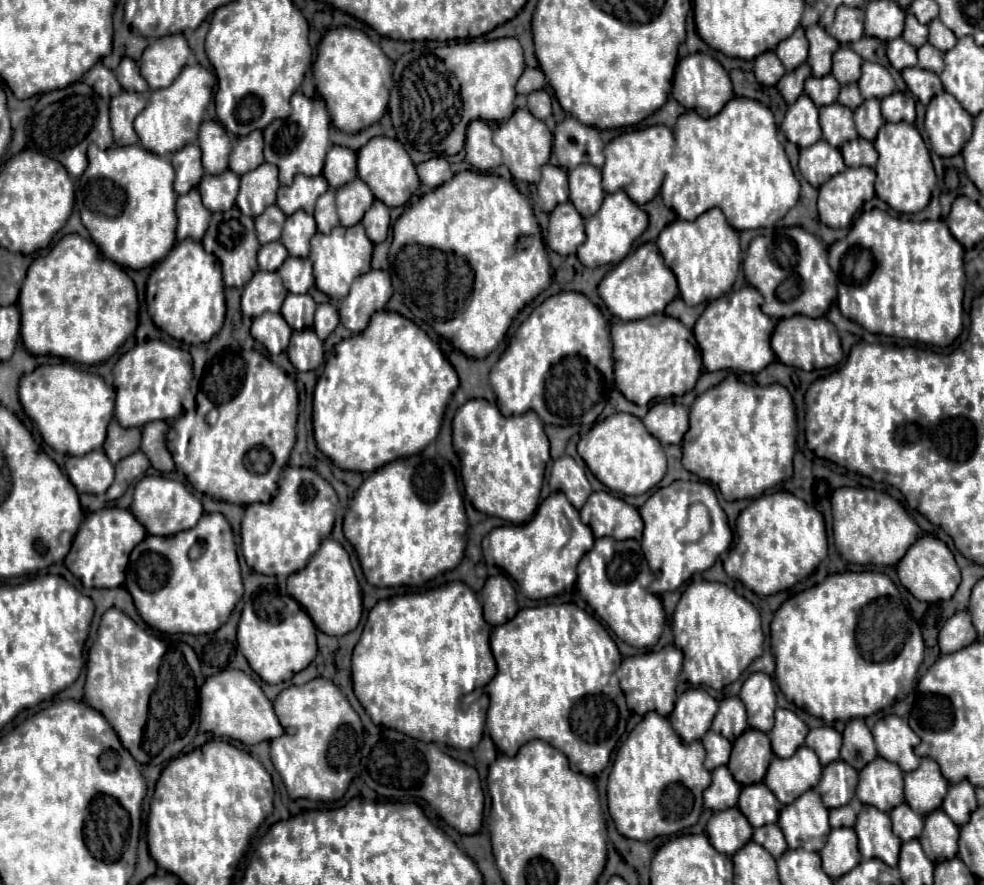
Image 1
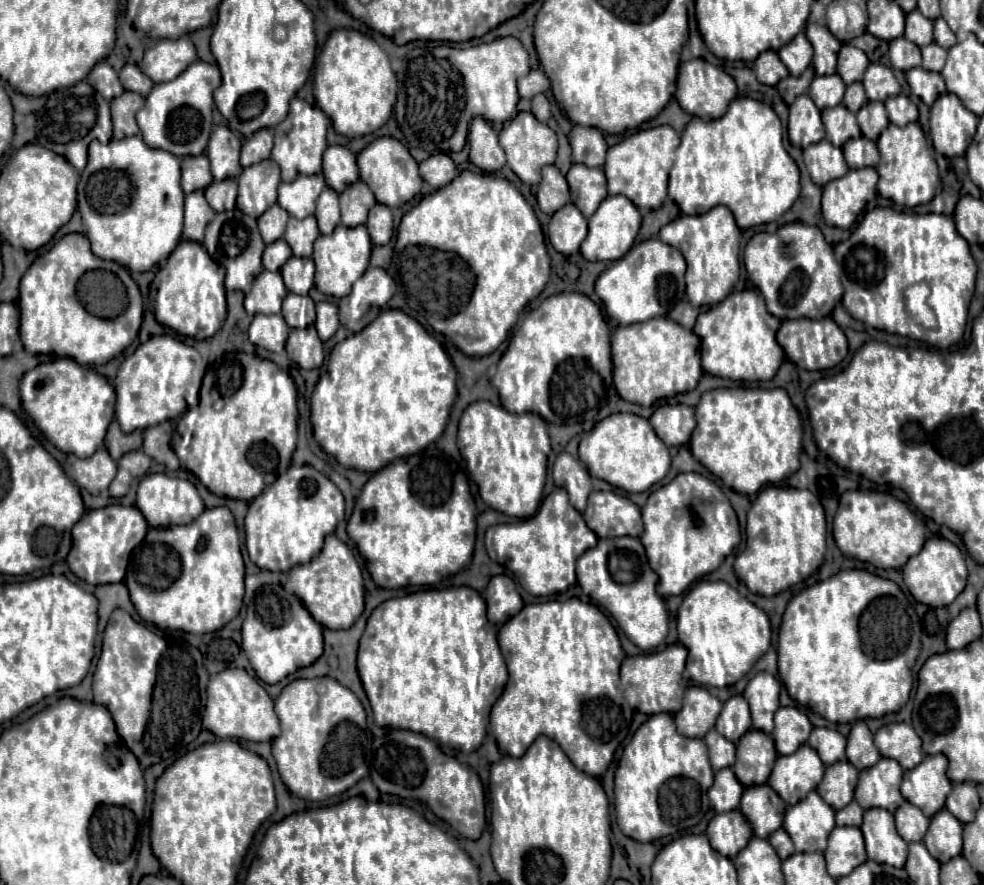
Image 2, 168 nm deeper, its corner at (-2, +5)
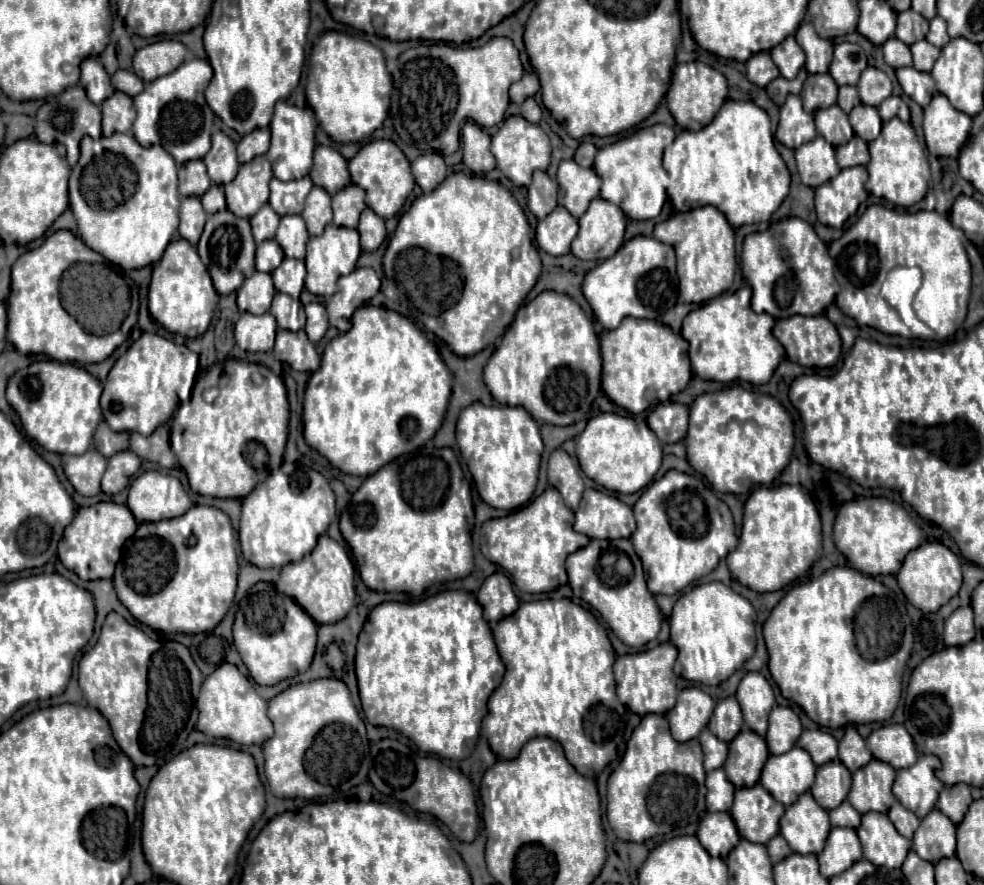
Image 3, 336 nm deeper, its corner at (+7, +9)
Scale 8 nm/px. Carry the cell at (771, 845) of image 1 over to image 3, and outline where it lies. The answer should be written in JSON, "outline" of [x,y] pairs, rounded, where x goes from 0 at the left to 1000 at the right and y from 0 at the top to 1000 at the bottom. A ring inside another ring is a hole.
{"outline":[[[793,942],[787,949],[783,949],[783,954],[778,954],[778,960],[780,960],[780,967],[783,967],[785,976],[791,976],[791,972],[797,972],[799,967],[805,965],[803,956],[799,954],[799,949]]]}

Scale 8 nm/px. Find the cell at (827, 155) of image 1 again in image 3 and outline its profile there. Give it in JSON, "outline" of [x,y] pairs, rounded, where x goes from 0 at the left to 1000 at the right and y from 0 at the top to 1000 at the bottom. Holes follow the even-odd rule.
{"outline":[[[829,154],[827,158],[815,163],[809,169],[809,185],[815,208],[823,212],[829,212],[839,203],[846,203],[854,194],[848,167],[839,158],[835,158],[835,154]]]}

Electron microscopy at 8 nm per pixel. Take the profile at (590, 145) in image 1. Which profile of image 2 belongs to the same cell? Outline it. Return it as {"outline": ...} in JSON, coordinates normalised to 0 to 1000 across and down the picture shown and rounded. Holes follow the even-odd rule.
{"outline":[[[582,140],[578,151],[578,163],[582,169],[582,183],[607,188],[607,190],[615,185],[617,160],[613,158],[613,151],[607,145]]]}

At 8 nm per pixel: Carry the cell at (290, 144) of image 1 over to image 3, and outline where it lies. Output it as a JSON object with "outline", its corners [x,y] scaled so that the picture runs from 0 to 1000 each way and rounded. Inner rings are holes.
{"outline":[[[285,113],[278,122],[278,133],[274,138],[276,147],[276,163],[270,174],[270,179],[276,183],[276,194],[283,203],[303,203],[307,199],[313,199],[315,185],[317,185],[317,172],[321,165],[319,158],[319,129],[315,122],[301,122],[289,113]]]}

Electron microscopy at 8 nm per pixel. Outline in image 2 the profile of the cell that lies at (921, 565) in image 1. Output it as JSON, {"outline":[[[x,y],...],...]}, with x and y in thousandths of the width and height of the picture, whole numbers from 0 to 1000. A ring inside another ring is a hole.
{"outline":[[[948,606],[940,612],[938,621],[918,640],[918,655],[930,678],[942,685],[962,685],[981,664],[981,655],[983,655],[981,631],[971,615],[966,615],[960,608]]]}

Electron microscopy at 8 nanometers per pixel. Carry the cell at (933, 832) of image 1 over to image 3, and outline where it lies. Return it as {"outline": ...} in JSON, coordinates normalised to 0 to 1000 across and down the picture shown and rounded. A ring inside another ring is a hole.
{"outline":[[[947,915],[929,940],[927,960],[947,976],[972,965],[972,933],[957,918]]]}

